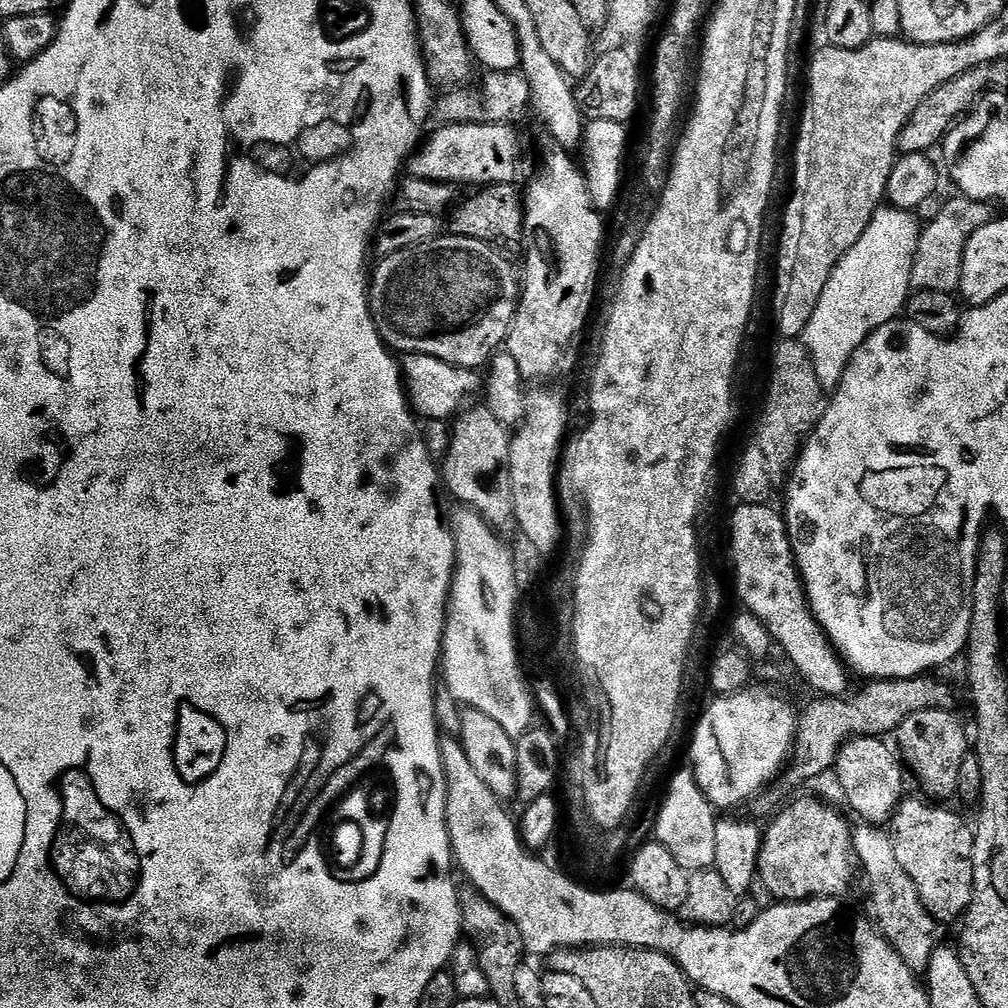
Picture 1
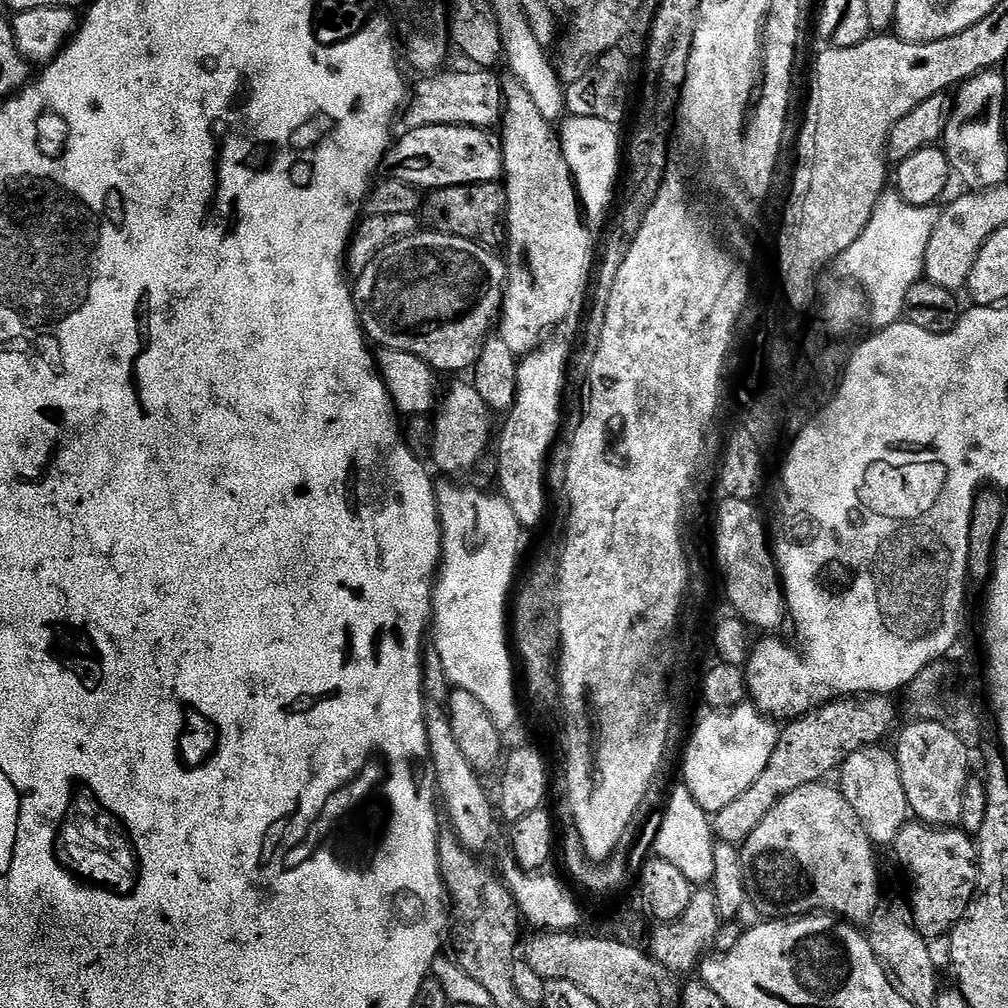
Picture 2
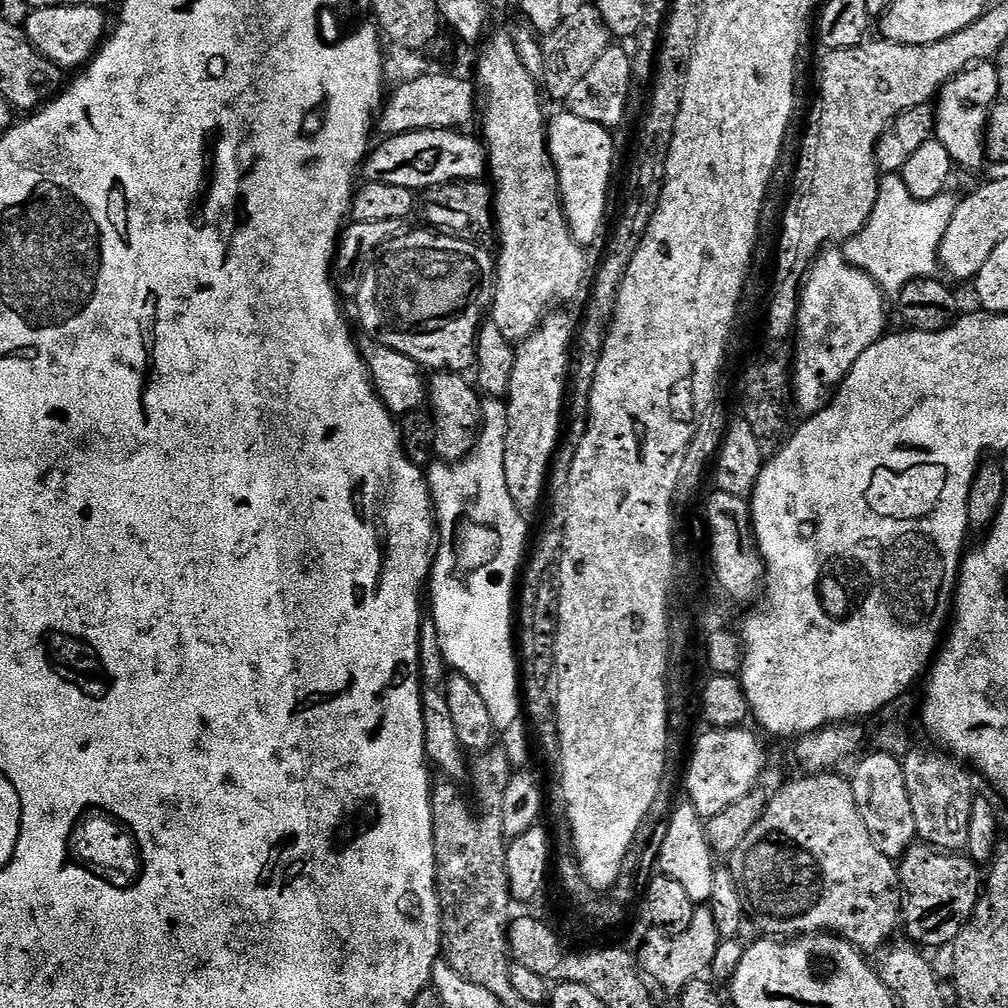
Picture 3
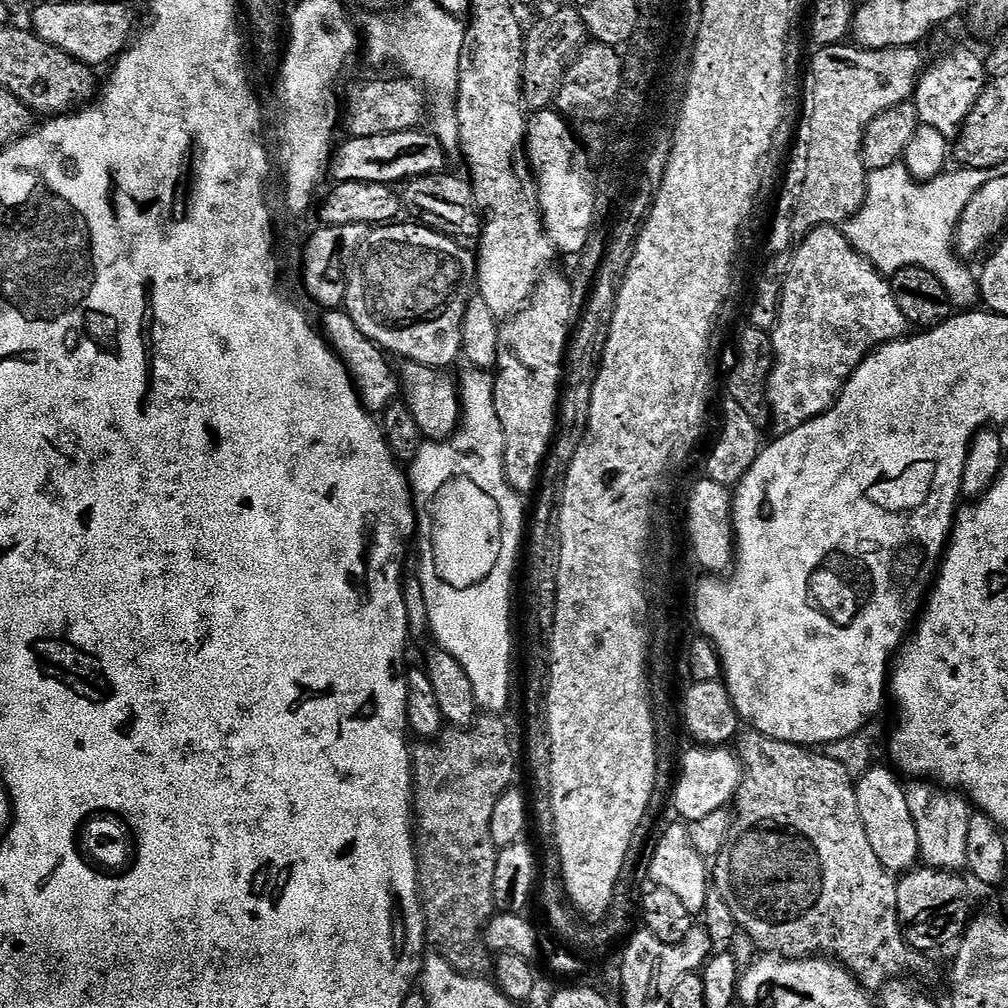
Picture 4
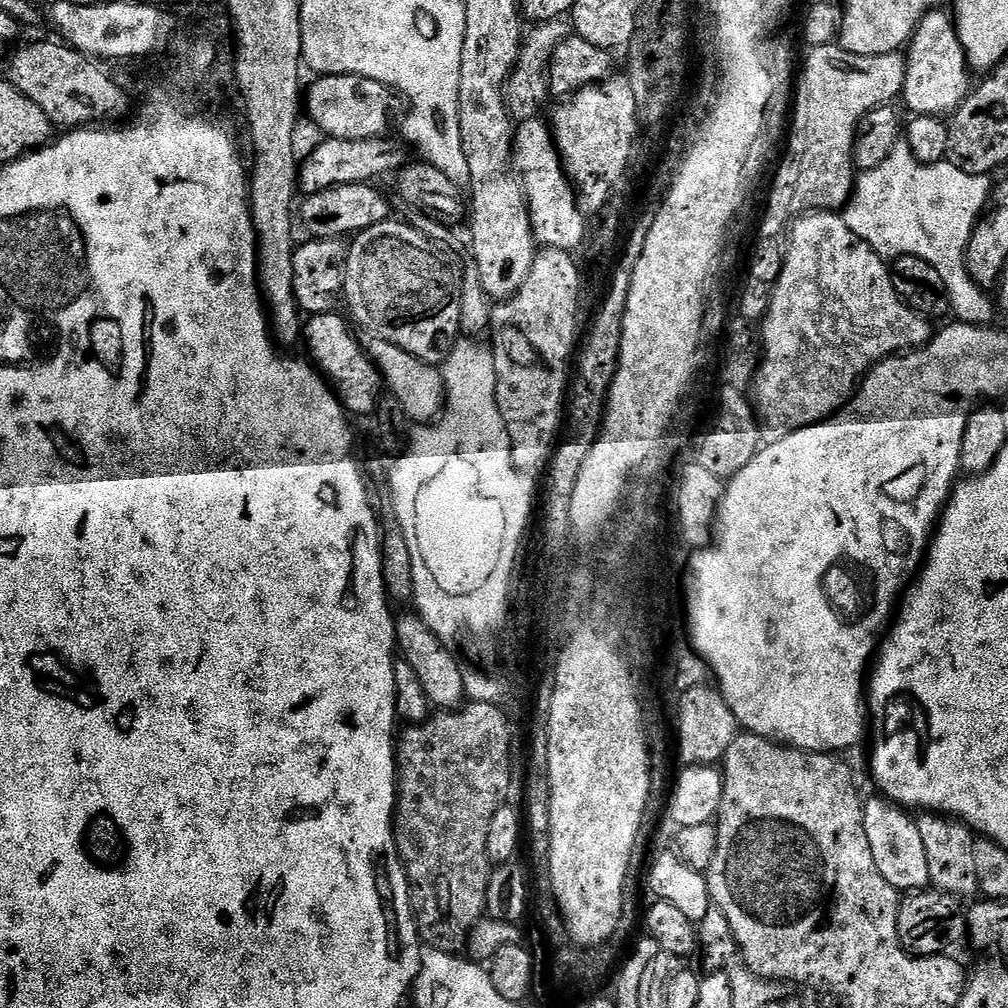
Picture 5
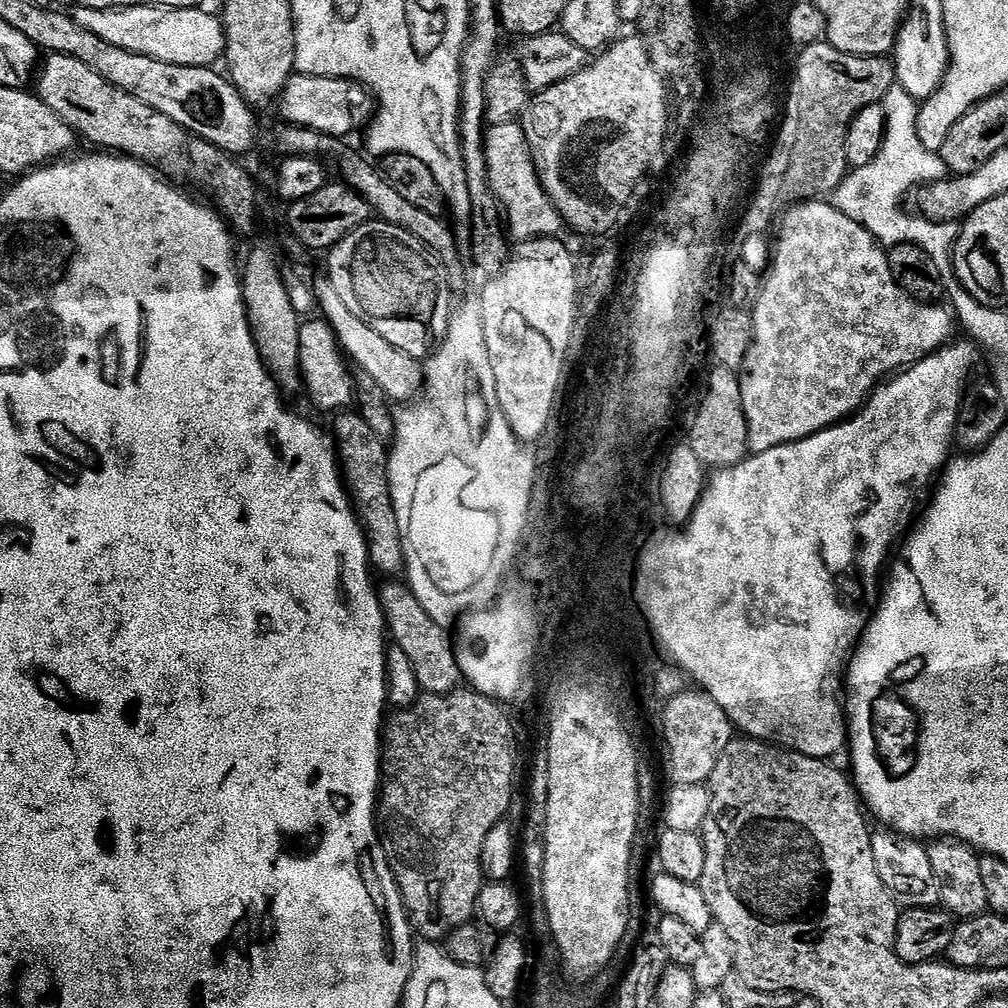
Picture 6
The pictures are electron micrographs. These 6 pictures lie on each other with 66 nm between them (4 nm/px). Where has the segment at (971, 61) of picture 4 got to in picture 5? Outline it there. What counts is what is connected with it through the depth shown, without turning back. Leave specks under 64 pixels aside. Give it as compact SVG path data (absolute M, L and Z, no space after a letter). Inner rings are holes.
M941 10L927 12L906 45L902 101L916 116L947 117L968 97L970 65L956 33L953 17Z

